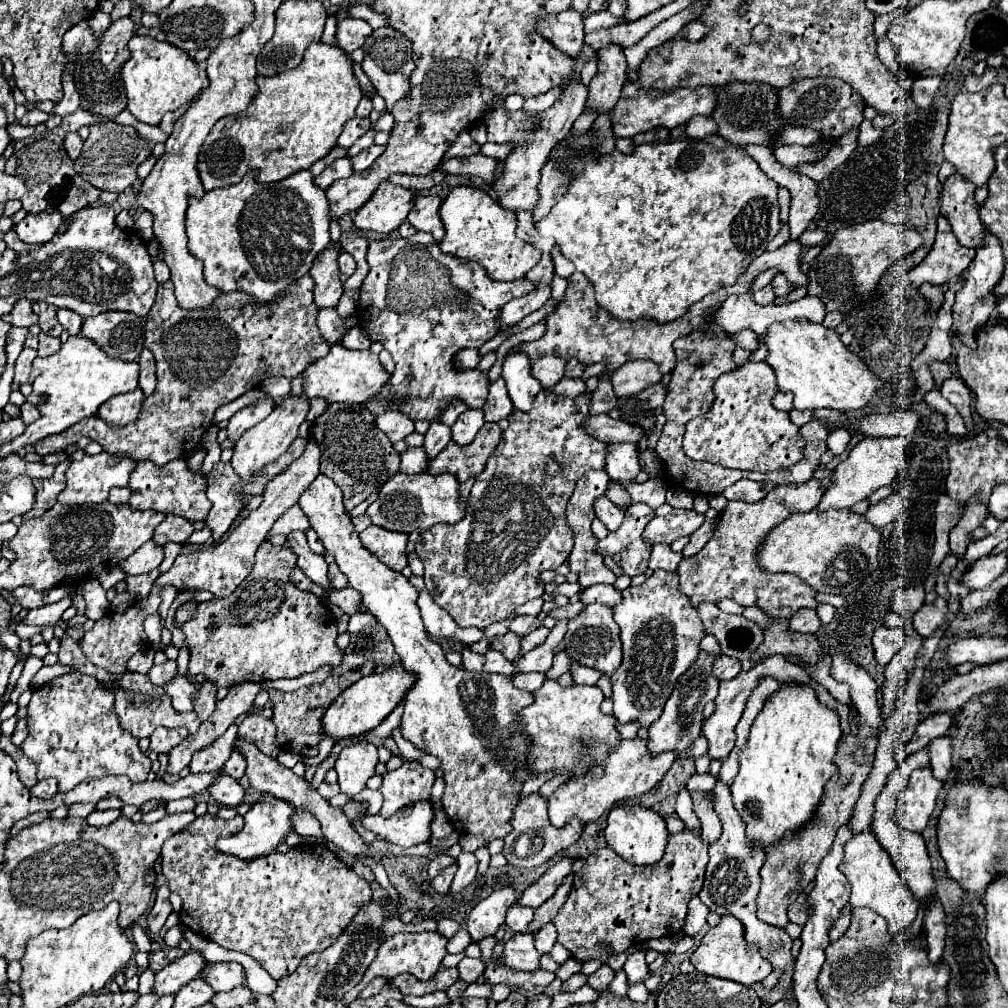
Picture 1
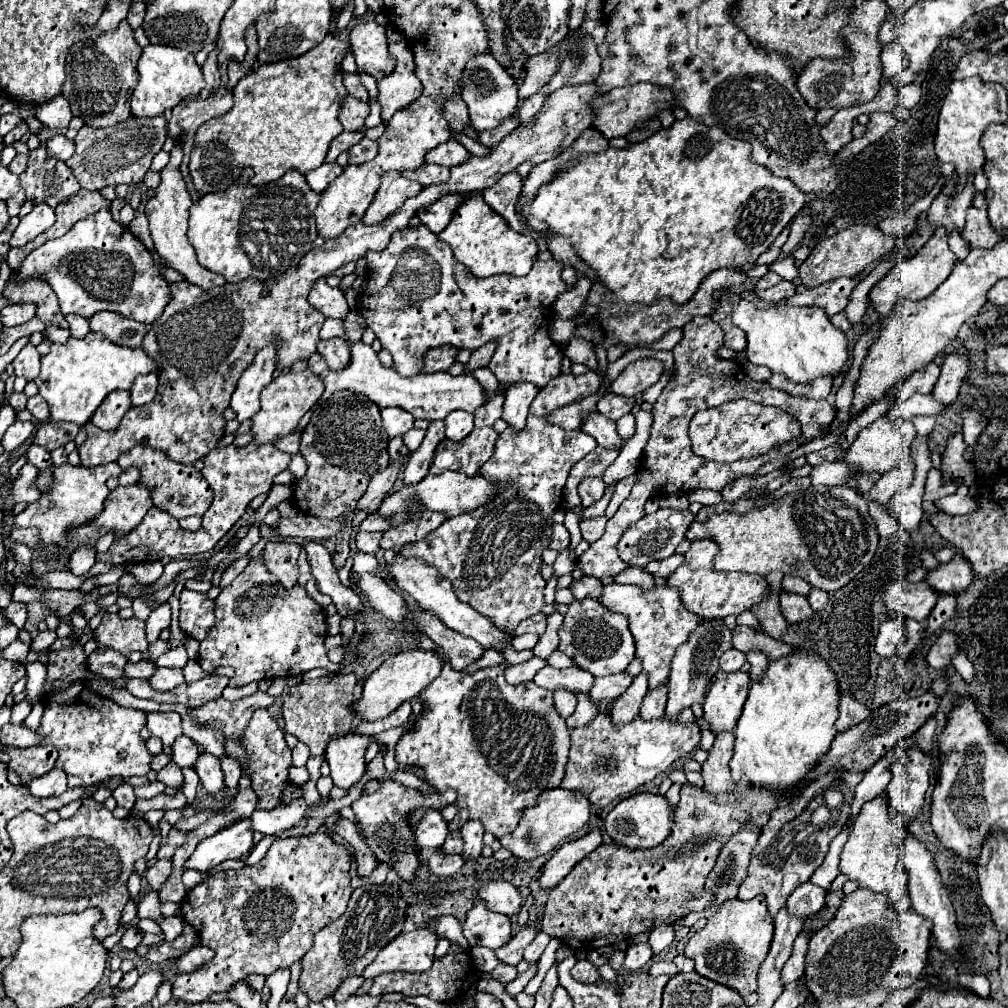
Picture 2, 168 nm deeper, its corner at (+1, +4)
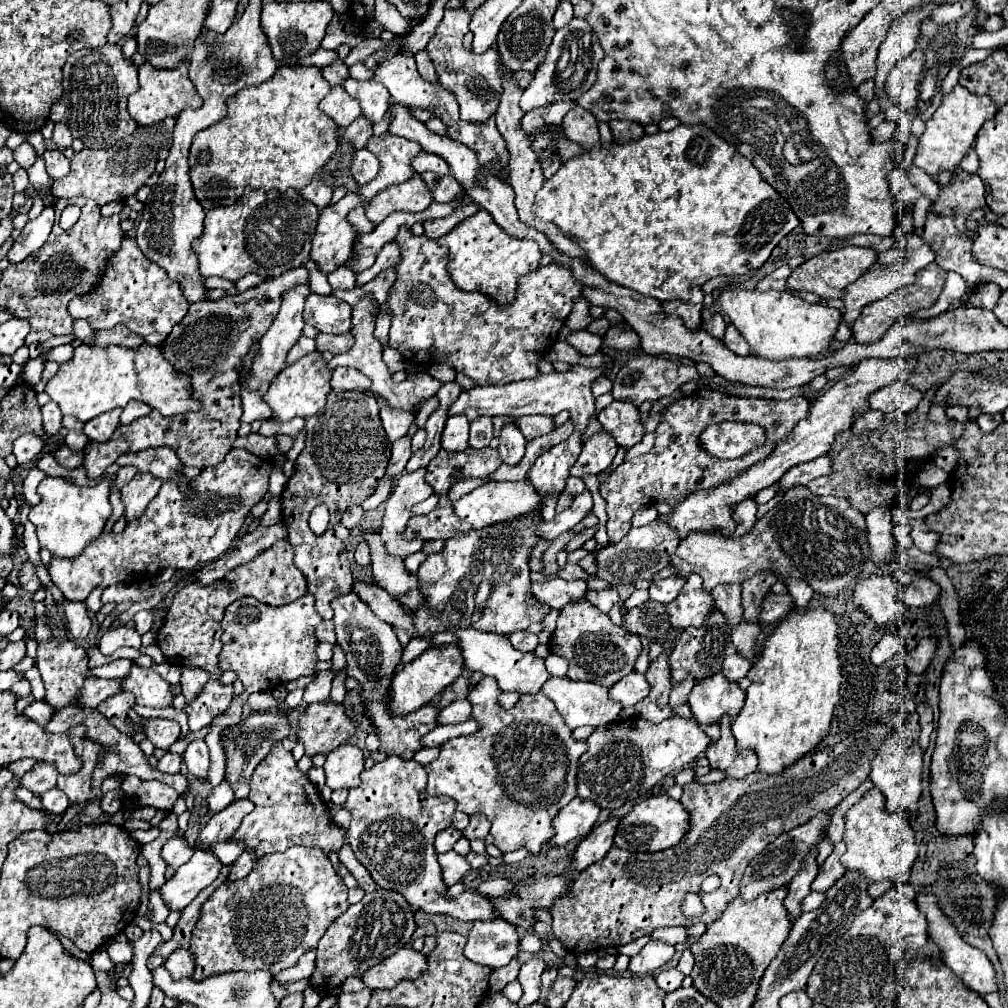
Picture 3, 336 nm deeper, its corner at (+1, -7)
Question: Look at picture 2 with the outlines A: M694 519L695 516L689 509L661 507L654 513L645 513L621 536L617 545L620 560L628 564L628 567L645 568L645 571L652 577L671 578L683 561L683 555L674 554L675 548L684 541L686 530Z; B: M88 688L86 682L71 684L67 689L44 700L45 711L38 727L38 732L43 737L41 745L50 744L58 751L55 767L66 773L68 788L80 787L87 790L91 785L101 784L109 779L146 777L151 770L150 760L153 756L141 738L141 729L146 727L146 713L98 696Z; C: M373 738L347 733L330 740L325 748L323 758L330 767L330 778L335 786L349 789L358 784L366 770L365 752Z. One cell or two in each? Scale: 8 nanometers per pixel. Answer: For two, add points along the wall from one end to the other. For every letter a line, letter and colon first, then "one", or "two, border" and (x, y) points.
A: two, border (673, 554), (667, 558), (654, 559), (644, 567)
B: one
C: one

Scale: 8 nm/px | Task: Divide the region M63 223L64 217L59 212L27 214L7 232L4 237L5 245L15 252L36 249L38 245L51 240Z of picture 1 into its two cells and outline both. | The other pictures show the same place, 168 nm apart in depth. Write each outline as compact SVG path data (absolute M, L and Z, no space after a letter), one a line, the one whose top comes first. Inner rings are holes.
M39 212L27 214L21 222L14 224L14 230L23 243L40 245L51 240L63 223L64 217L59 212Z
M11 228L11 230L7 232L4 237L4 241L7 249L11 249L11 251L15 252L30 251L38 248L38 245L29 245L27 243L23 243L23 241L17 237L17 232L15 232L14 228Z

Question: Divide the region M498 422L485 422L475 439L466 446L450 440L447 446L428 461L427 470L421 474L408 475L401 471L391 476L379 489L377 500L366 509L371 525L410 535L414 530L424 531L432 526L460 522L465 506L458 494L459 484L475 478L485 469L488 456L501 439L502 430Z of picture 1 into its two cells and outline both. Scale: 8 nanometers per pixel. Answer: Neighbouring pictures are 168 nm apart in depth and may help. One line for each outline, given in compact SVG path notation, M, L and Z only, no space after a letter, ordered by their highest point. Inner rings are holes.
M485 422L475 439L466 446L450 440L447 446L428 461L427 471L432 475L453 474L459 483L475 478L485 469L488 456L501 439L498 422Z
M426 470L421 474L408 475L401 471L391 476L379 489L377 500L366 509L371 525L410 535L414 530L424 531L432 526L460 522L465 506L458 494L459 481L453 474L432 475Z

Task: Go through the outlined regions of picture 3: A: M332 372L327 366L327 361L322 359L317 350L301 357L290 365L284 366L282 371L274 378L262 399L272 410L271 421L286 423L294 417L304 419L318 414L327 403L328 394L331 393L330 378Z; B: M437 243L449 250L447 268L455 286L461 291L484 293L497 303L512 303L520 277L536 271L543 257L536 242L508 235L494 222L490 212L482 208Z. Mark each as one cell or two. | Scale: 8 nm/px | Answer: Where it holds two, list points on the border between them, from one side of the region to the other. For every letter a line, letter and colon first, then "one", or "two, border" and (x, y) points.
A: one
B: one

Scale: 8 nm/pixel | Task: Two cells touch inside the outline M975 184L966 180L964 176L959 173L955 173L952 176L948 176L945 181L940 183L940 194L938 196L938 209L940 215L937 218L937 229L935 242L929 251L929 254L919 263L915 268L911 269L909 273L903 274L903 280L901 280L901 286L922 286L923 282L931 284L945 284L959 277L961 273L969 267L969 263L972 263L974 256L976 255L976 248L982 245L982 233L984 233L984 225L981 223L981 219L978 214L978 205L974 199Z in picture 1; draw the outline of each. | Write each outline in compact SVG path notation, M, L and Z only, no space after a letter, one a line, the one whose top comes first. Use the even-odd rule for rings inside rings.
M955 173L940 183L938 209L961 246L976 249L982 245L984 225L974 199L975 184Z
M938 215L936 237L931 251L919 265L902 275L901 286L922 286L923 282L945 284L964 273L975 255L976 249L961 246L949 222Z

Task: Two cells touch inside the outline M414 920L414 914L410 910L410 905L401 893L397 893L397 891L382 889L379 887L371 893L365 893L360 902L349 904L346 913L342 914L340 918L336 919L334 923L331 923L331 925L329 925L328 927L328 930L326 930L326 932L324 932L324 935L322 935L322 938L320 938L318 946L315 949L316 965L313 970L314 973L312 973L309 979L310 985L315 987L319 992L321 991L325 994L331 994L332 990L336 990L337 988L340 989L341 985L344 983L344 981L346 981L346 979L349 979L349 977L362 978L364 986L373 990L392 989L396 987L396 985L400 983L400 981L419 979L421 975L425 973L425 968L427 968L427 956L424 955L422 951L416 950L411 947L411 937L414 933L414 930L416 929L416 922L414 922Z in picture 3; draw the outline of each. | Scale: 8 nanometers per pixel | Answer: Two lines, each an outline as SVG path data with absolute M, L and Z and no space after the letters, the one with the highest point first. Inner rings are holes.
M376 888L360 902L349 904L346 913L329 925L315 949L316 965L309 979L319 992L331 994L349 977L361 978L374 965L411 944L416 929L414 914L406 898L397 891Z
M405 945L364 972L362 982L369 989L392 989L400 981L419 979L427 968L427 956Z

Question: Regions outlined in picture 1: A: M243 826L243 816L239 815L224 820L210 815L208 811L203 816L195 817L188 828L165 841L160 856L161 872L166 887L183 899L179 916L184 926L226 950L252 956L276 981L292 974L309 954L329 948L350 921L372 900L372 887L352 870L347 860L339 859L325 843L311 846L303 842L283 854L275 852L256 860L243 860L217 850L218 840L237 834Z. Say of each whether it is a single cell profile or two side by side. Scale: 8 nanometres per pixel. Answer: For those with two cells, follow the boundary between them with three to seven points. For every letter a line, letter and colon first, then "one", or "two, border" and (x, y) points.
A: one

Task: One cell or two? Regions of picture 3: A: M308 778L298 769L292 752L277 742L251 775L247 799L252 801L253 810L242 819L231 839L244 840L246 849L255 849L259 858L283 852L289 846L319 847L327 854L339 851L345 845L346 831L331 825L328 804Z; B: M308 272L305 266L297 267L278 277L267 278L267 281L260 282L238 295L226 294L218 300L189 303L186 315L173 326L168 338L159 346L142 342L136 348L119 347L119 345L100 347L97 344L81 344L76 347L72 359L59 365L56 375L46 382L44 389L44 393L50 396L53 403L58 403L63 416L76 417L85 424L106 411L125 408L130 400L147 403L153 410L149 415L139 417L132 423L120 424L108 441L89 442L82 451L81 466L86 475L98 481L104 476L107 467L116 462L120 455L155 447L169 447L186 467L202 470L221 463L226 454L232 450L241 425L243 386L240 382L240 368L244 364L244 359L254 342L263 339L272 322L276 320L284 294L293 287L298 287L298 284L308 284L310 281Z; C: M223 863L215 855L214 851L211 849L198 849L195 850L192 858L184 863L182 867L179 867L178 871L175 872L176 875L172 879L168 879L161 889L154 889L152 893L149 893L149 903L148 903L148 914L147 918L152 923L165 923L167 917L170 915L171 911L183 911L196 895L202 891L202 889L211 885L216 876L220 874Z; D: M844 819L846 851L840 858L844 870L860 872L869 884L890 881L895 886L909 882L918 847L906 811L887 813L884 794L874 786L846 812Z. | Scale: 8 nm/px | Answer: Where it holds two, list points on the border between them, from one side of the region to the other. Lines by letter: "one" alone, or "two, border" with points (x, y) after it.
A: one
B: two, border (159, 346), (163, 357), (187, 376), (190, 397), (199, 407), (171, 415), (153, 410)
C: two, border (160, 889), (160, 897), (171, 910)
D: one

